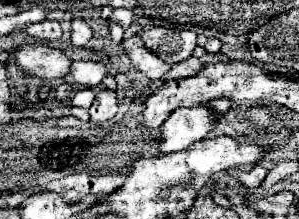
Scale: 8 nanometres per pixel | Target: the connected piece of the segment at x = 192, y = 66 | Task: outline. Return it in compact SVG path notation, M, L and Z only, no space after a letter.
M192 56L192 58L188 58L188 60L180 62L180 64L174 64L170 72L186 72L186 74L180 76L180 78L190 78L190 76L196 76L202 68L204 68L204 64L202 64L196 56Z

